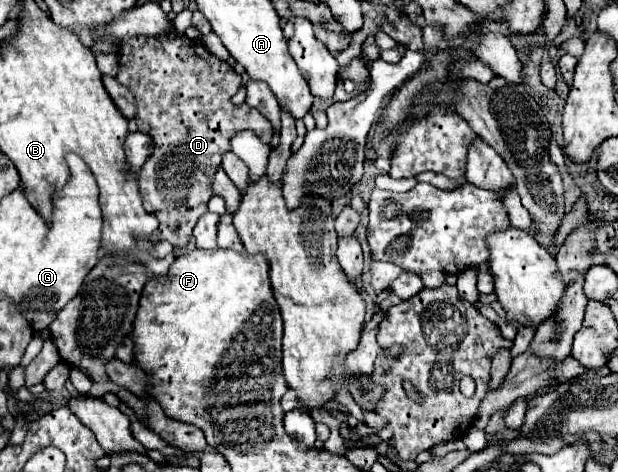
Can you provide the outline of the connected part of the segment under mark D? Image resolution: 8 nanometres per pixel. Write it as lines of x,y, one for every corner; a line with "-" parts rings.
175,27
161,35
141,35
141,37
125,37
119,47
119,75
117,79
131,89
137,101
137,127
141,133
151,135
155,147
153,155
145,161
137,183
139,193
143,197
143,209
153,213
159,219
159,229
151,233
151,241
169,241
173,247
187,247
195,223
205,215
207,203
215,197
213,179
217,169
221,167
221,159
227,151
231,151
231,139
239,131
253,131
265,145
271,143
273,127
257,109
249,105
233,105
231,97
241,87
241,75
233,71
227,61
221,61
213,53
205,49
203,43
195,43
185,35
179,35

